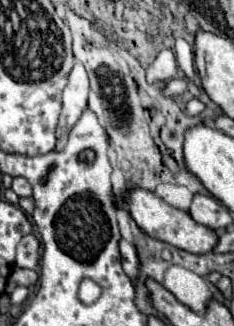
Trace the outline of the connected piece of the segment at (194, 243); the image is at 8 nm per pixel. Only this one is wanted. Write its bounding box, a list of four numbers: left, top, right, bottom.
[122,189,218,255]

